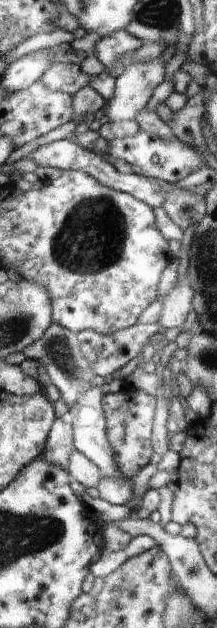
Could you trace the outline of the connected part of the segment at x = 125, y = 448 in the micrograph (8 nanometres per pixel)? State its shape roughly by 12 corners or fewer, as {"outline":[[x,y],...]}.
{"outline":[[127,384],[102,396],[123,473],[150,463],[155,396]]}

